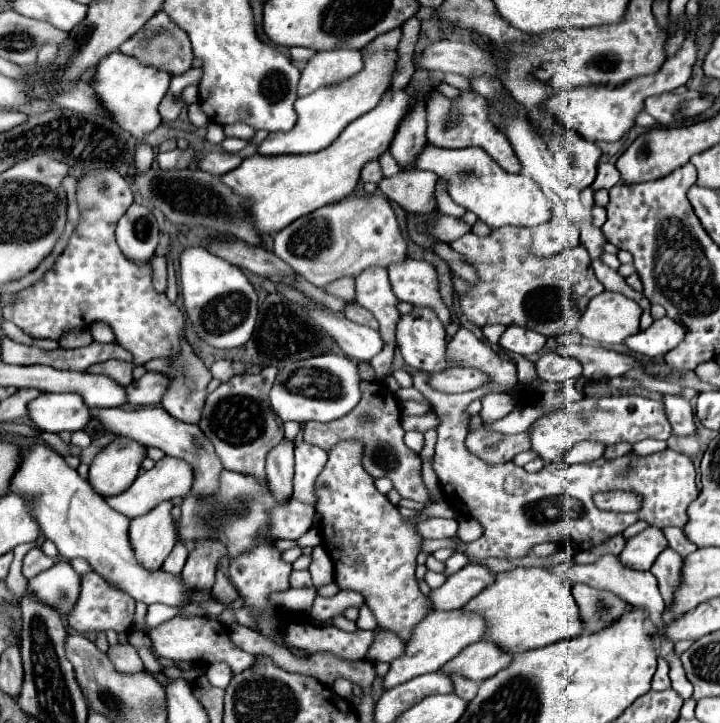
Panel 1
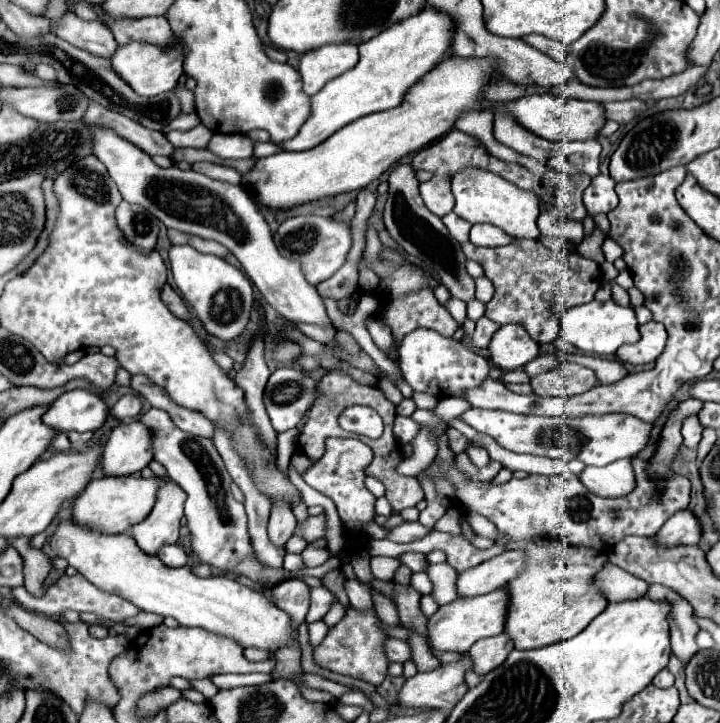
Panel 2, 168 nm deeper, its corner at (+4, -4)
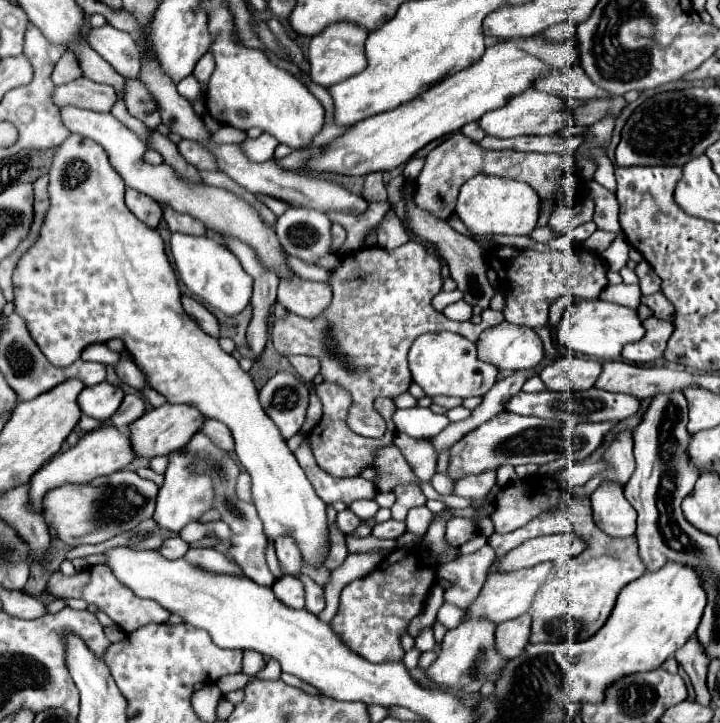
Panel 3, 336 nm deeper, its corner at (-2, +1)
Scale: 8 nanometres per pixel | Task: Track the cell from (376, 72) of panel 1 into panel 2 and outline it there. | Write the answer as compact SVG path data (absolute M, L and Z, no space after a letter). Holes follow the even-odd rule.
M421 10L413 18L399 22L391 30L385 30L371 38L365 44L359 44L359 62L349 72L329 80L315 96L311 96L311 114L291 140L277 144L287 152L303 152L319 146L339 128L349 122L395 108L401 104L409 86L413 86L423 74L427 74L451 46L453 26L449 26L449 18L445 14L437 14L437 10Z

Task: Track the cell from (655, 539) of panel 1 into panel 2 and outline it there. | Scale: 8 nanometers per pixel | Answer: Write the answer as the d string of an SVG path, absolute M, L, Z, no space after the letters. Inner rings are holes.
M689 510L673 514L673 518L669 518L655 534L657 546L689 546L697 544L699 538L701 538L699 522Z

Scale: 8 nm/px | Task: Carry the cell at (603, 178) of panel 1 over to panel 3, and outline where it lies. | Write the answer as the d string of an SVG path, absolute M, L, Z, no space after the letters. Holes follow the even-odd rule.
M591 181L589 183L589 195L595 201L595 215L593 221L597 225L597 229L609 231L613 235L621 233L621 225L619 225L619 203L615 197L611 197L611 193L607 193L607 189L603 189L599 183Z

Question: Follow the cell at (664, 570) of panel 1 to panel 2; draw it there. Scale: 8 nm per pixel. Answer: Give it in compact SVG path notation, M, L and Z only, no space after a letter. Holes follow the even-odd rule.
M651 584L647 590L647 596L651 600L659 602L669 602L669 638L671 638L671 648L673 652L687 662L699 648L695 644L695 634L699 632L699 626L693 620L693 608L691 604L679 596L675 590L663 586L663 584Z

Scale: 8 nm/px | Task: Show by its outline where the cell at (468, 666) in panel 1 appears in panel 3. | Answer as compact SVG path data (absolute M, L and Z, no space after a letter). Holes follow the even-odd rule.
M525 613L521 617L515 617L497 625L495 643L499 653L503 653L503 657L513 659L523 653L523 649L529 643L529 637L531 637L531 615Z

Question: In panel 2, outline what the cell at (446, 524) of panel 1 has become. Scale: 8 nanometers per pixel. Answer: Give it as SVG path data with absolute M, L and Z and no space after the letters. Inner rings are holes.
M403 522L401 526L391 530L389 540L393 540L393 542L415 542L415 540L425 538L429 532L433 532L433 530L423 526L421 522Z

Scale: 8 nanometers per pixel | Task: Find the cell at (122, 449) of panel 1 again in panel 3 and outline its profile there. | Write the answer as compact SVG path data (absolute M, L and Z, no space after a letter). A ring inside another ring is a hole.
M165 403L163 407L157 407L157 409L145 413L143 417L139 417L135 423L131 423L131 427L129 427L131 443L135 447L137 457L151 459L155 455L169 455L171 451L183 449L203 423L205 423L205 415L195 405Z

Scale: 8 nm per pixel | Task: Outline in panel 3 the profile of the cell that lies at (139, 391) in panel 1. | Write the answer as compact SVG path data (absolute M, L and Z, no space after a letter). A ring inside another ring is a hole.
M125 395L121 407L117 409L117 413L109 421L113 427L125 429L133 421L137 421L143 413L145 413L145 401L139 395Z

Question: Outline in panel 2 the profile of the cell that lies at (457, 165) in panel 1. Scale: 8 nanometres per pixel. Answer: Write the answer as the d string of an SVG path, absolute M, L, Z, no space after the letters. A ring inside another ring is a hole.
M467 166L451 178L451 192L455 196L455 208L453 212L461 216L463 220L471 224L487 222L497 228L501 228L505 234L515 238L537 238L537 216L541 212L541 200L529 192L523 190L509 180L501 178L499 174L493 174L489 170L481 170L477 166Z

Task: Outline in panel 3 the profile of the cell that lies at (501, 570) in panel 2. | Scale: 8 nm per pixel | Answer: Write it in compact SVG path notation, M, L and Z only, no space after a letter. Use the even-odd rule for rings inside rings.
M555 533L525 541L517 549L509 551L499 565L499 571L515 571L521 567L533 567L543 561L563 563L583 553L587 543L575 533Z

